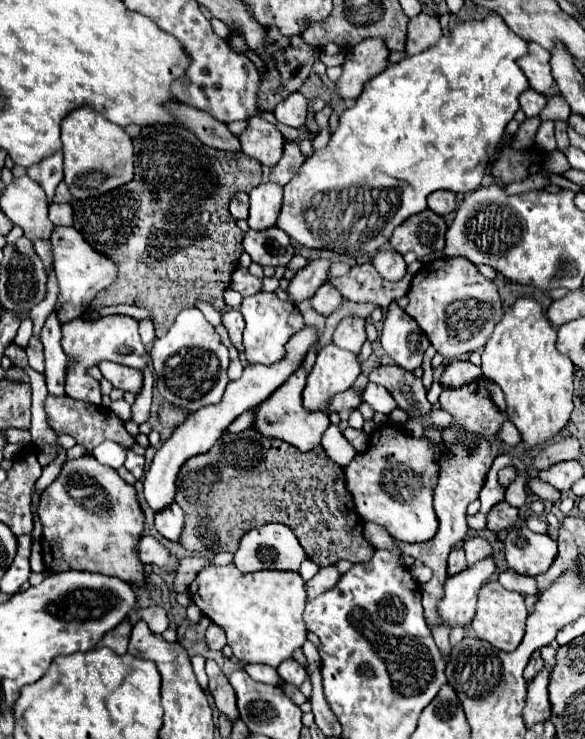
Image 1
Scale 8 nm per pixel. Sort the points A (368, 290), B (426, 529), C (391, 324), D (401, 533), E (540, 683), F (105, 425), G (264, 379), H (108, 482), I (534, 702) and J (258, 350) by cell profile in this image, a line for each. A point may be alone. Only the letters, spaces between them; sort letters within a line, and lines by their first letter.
A
B D
C
E I
F
G
H
J

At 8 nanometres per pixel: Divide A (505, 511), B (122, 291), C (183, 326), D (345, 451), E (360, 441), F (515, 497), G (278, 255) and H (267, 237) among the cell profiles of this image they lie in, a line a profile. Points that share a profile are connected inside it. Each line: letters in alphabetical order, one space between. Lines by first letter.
A
B
C
D
E
F
G H

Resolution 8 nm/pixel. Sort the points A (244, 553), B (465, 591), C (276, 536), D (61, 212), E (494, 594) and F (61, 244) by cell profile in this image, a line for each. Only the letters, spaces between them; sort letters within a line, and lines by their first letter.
A C
B
D
E
F

